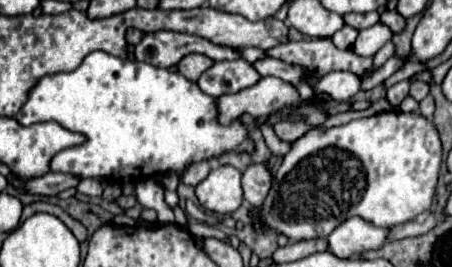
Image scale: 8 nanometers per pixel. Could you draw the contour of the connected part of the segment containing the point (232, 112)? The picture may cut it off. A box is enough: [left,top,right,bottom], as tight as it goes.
[217,76,301,124]

